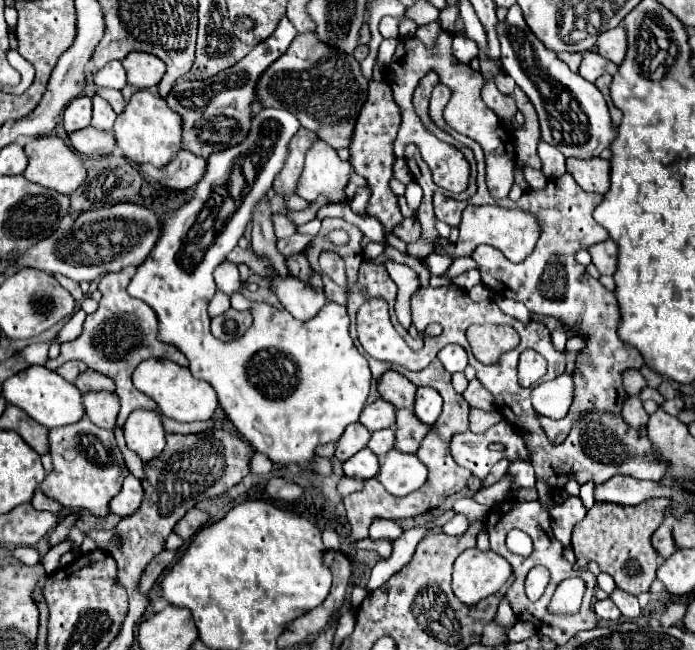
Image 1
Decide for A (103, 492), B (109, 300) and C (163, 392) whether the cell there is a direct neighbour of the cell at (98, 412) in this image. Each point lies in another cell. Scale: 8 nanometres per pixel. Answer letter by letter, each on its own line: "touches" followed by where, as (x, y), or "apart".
A: touches (96, 424)
B: touches (119, 407)
C: apart

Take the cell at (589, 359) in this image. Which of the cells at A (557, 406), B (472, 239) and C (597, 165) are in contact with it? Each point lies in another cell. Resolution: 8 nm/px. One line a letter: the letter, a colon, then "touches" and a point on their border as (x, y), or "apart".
A: touches (569, 406)
B: touches (495, 246)
C: touches (581, 186)

